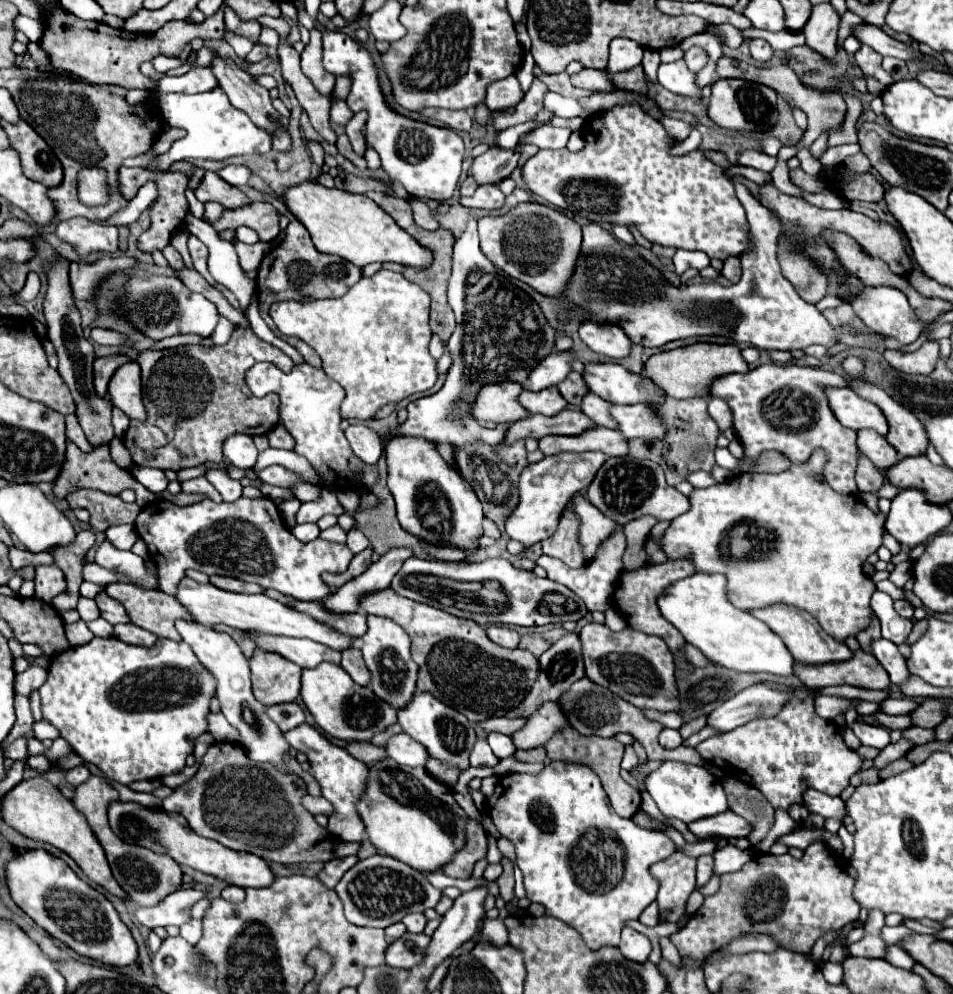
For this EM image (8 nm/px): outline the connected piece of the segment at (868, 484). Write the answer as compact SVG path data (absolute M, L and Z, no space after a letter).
M860 457L856 469L856 483L862 493L878 493L884 483L884 475L872 463L868 463L866 457Z

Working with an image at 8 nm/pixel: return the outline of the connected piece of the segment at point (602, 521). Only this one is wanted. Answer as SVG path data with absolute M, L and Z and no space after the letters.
M576 497L572 501L578 517L582 519L582 525L580 525L580 541L582 541L582 547L584 547L584 555L588 555L588 561L594 559L596 555L596 549L598 549L598 543L604 541L608 537L608 533L612 529L616 529L618 525L612 523L610 519L606 519L588 499L584 497Z

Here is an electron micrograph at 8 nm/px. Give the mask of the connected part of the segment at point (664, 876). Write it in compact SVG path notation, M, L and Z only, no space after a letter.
M676 849L668 859L654 863L650 873L660 883L656 897L660 923L680 921L686 913L686 901L696 885L696 859L682 849Z

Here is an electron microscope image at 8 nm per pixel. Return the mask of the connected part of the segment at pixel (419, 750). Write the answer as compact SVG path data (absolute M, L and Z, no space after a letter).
M398 733L390 737L386 743L386 753L396 763L408 765L408 767L426 767L426 763L430 761L430 753L422 747L422 743L414 741L406 733Z

